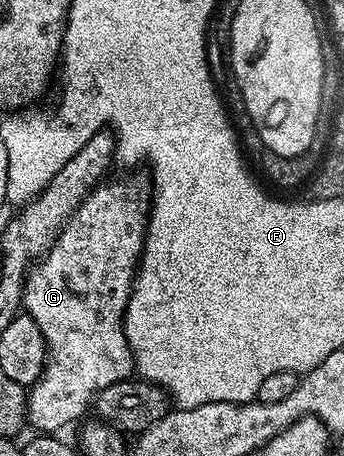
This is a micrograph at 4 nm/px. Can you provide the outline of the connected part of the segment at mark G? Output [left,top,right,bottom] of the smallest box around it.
[21,180,151,434]

